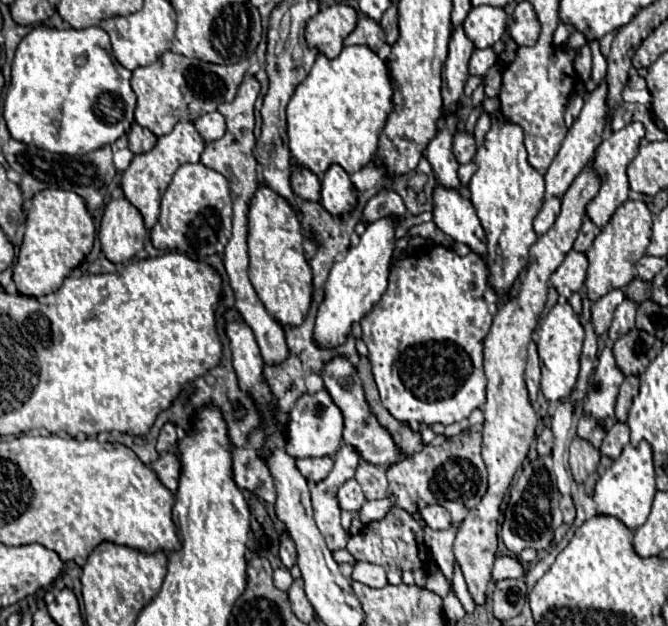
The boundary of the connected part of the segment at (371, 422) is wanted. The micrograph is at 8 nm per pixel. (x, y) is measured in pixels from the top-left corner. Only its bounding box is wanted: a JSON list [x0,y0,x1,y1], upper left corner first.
[323,357,403,467]

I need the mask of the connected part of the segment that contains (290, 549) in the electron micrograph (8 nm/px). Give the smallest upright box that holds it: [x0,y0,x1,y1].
[279,533,297,569]

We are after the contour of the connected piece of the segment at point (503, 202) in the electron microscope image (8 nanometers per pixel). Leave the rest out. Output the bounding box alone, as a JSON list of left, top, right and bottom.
[469,111,545,305]

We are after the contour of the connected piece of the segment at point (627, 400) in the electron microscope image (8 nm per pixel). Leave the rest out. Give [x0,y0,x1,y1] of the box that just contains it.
[615,377,639,423]

